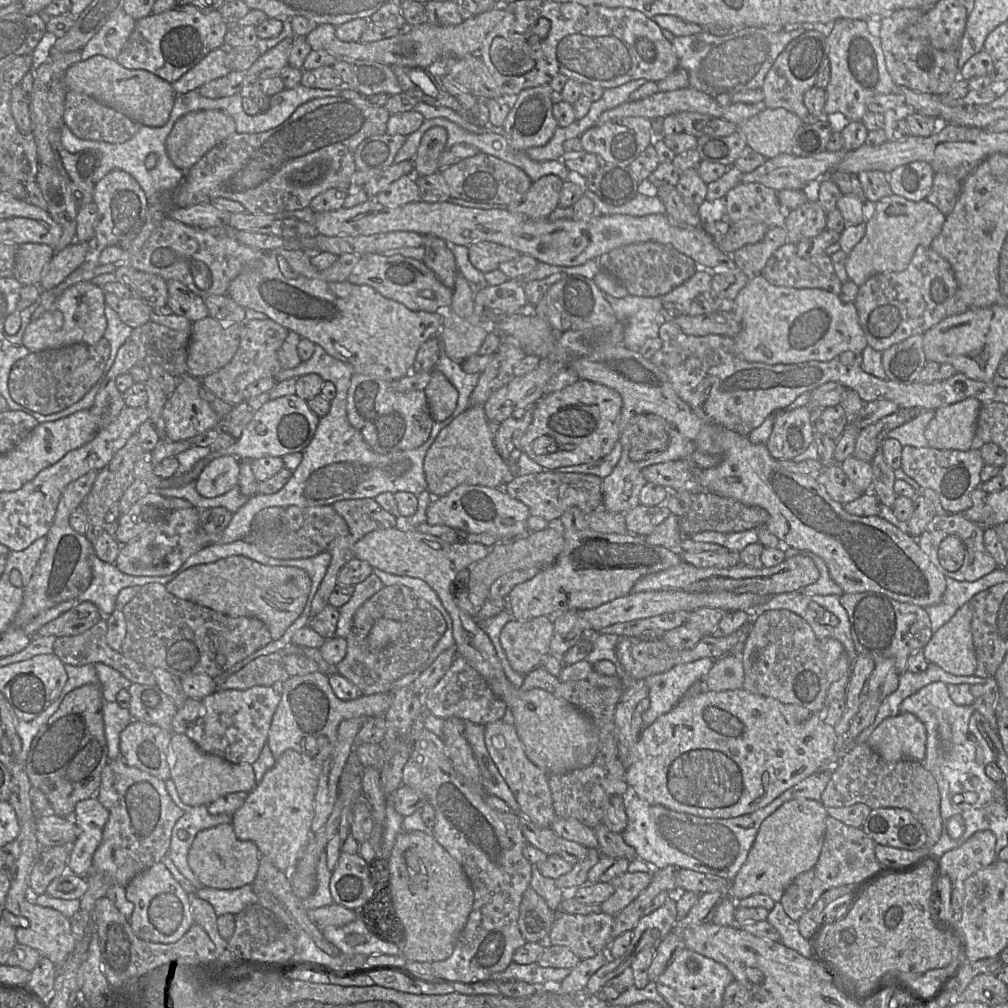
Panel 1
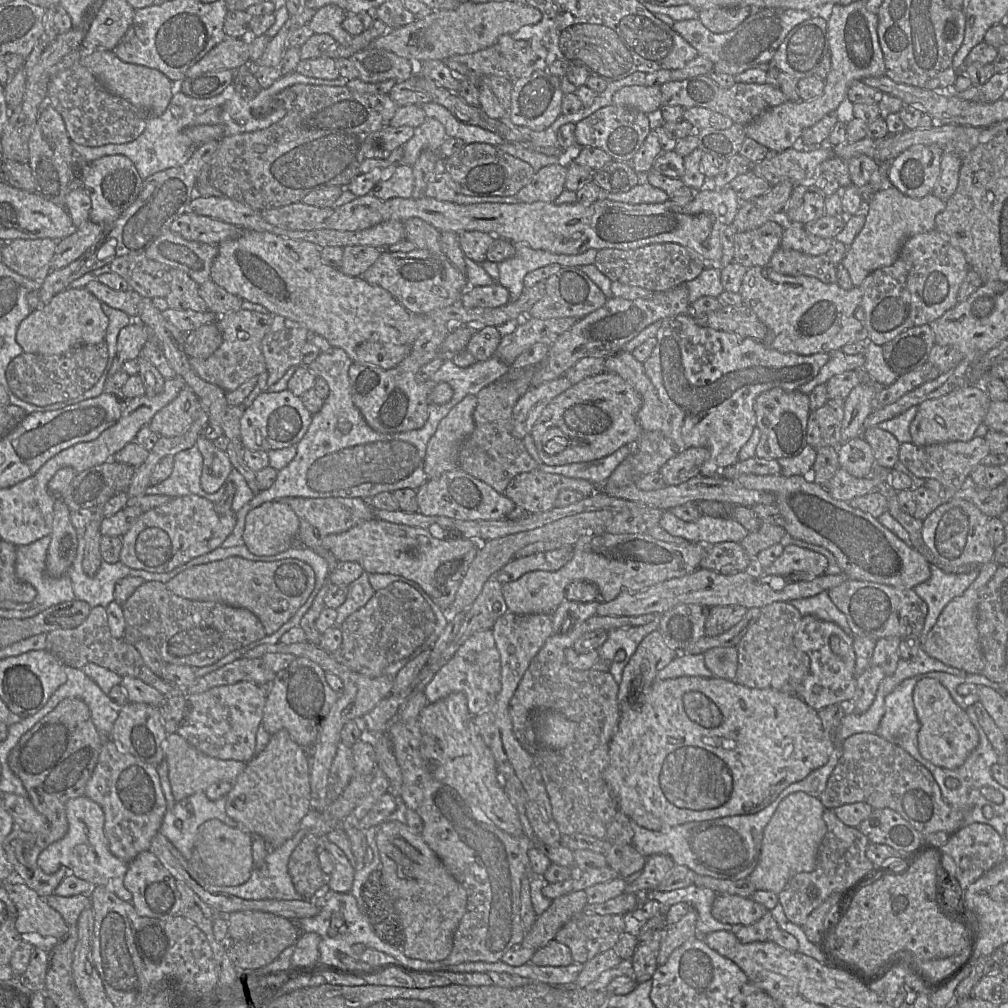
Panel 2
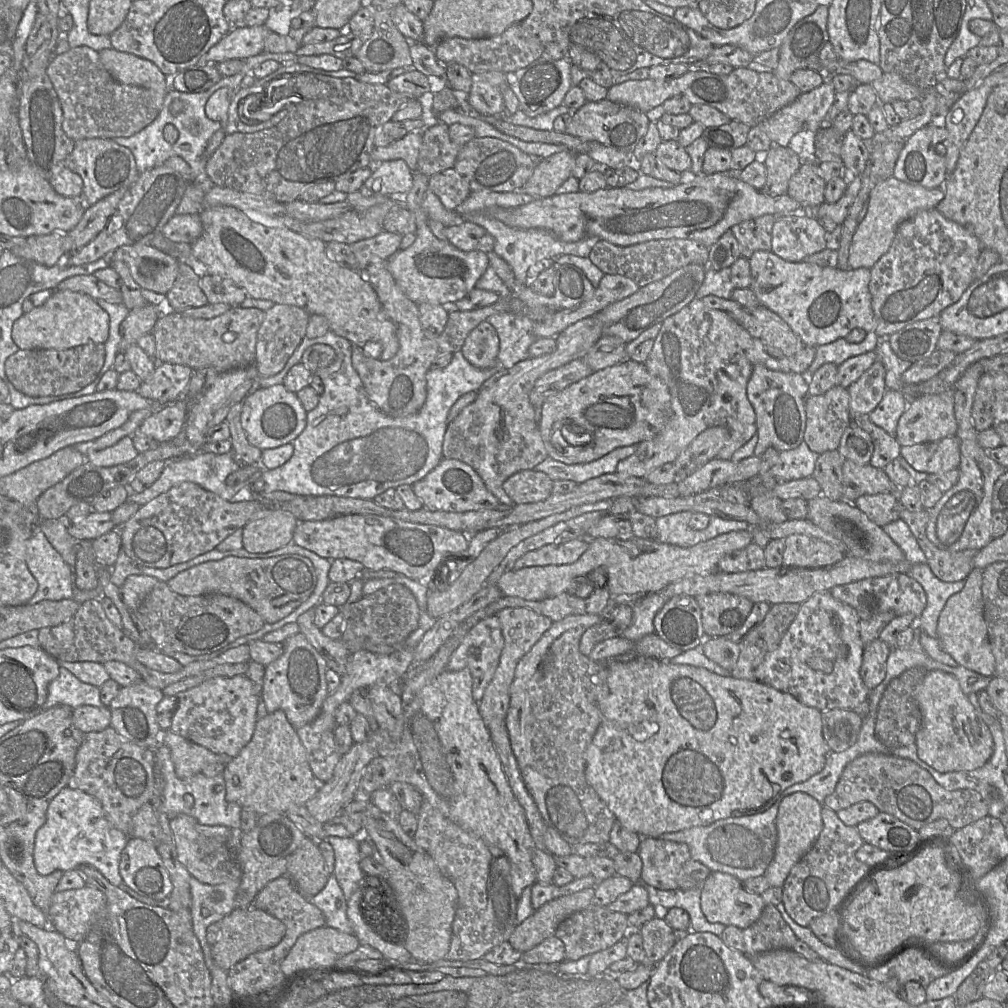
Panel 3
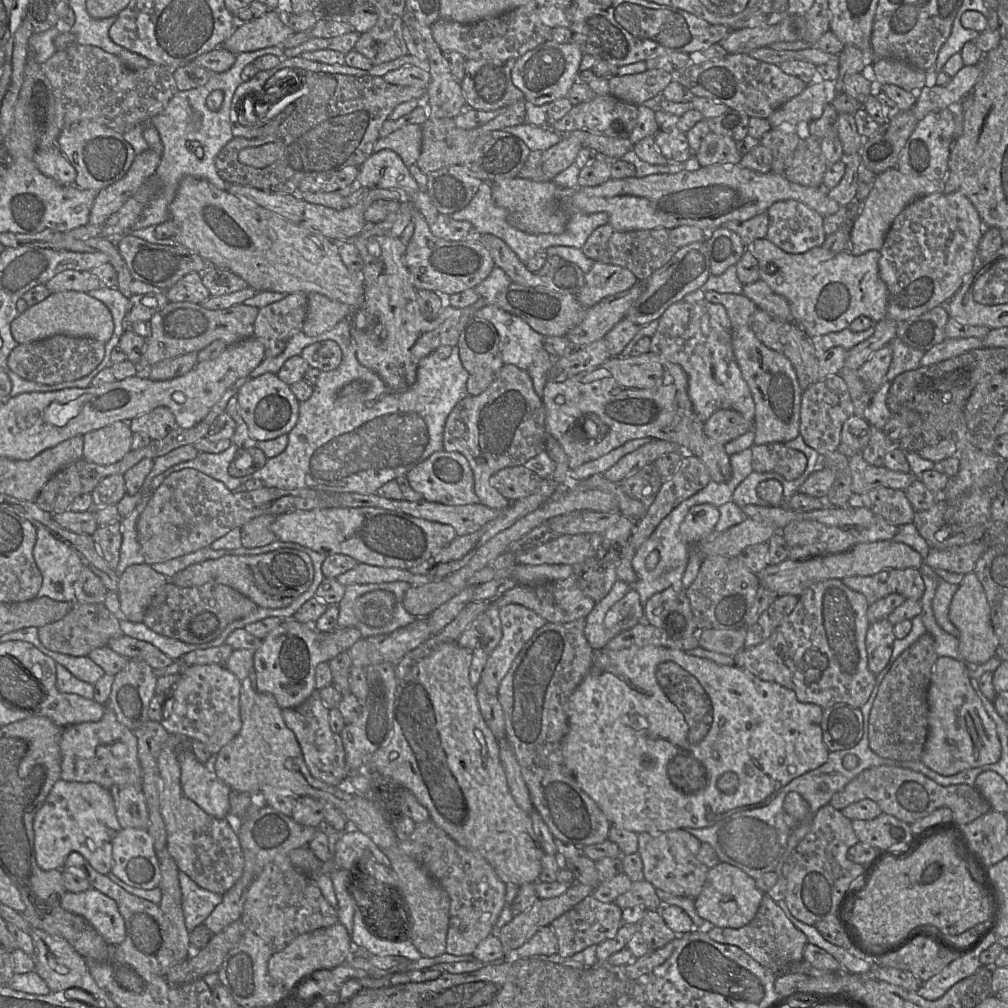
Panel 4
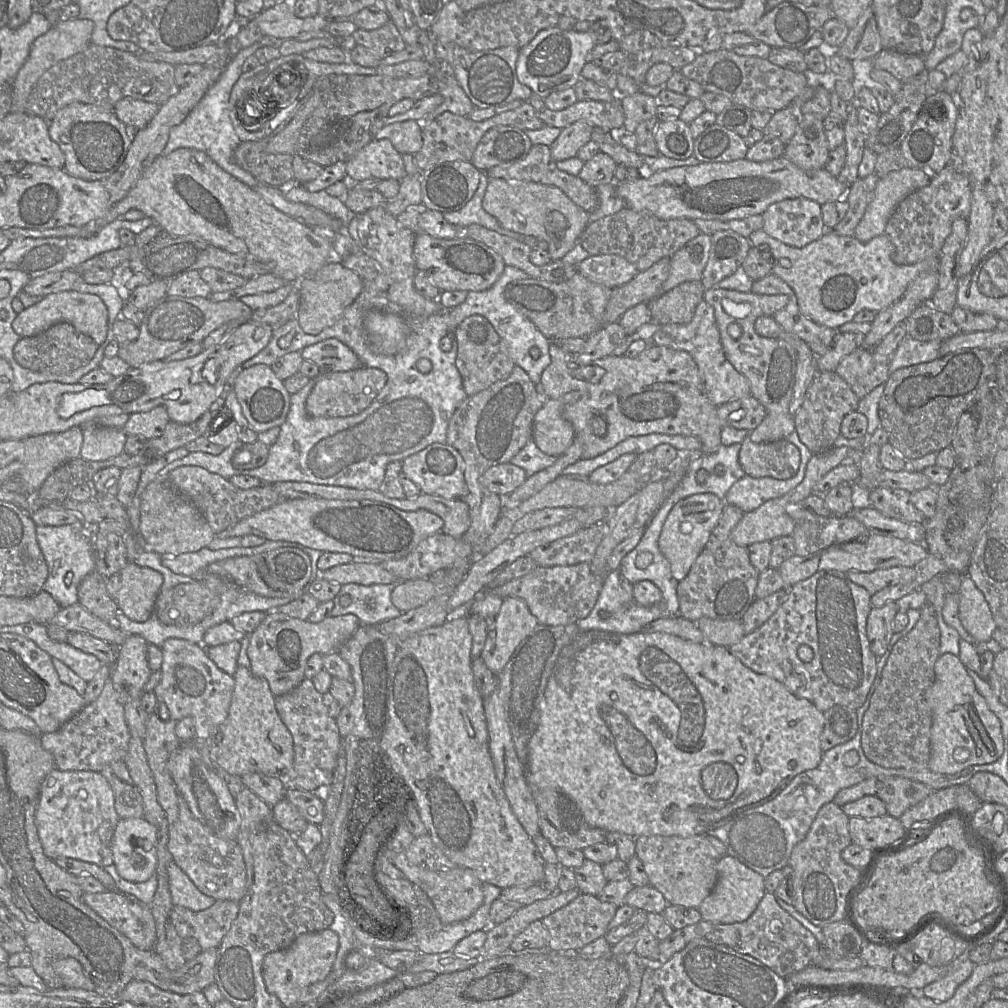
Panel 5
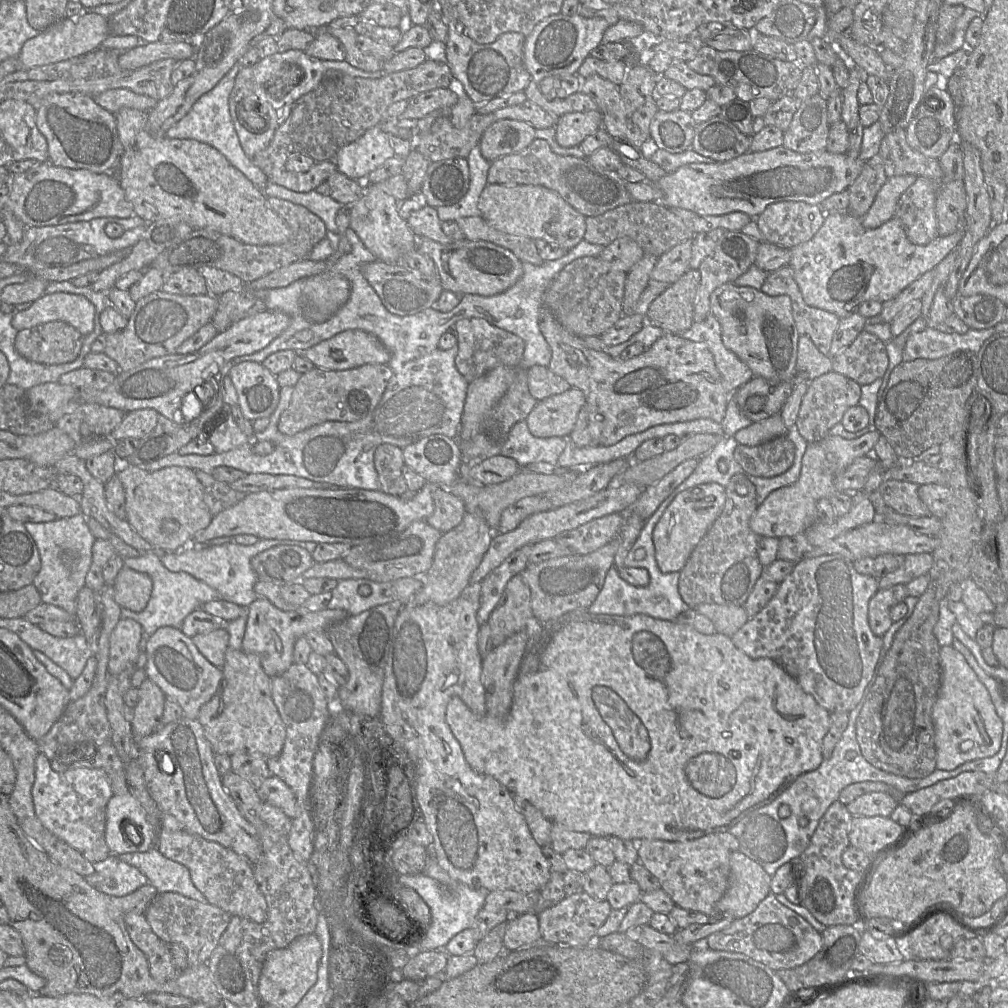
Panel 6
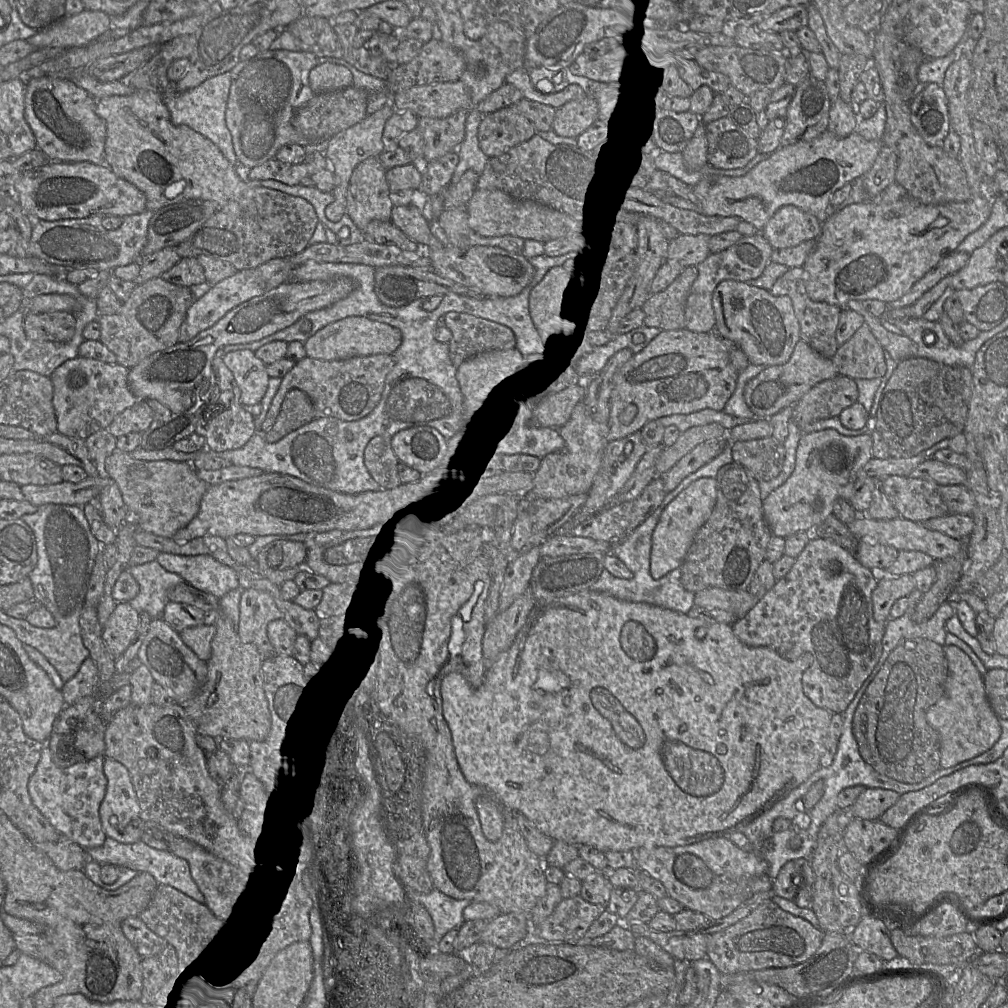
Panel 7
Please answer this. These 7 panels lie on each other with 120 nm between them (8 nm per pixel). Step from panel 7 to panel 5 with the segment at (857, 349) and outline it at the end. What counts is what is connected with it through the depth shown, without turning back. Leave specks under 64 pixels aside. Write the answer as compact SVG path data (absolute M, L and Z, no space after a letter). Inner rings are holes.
M857 347L839 362L835 372L861 399L880 384L885 384L888 369L889 362L877 361L873 350Z

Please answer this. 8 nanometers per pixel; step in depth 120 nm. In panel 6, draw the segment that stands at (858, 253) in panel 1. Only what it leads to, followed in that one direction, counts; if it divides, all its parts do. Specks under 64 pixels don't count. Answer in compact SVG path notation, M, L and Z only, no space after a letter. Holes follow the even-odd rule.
M915 175L889 177L862 219L863 226L868 229L874 229L892 219L895 216L900 197L916 182L917 178Z

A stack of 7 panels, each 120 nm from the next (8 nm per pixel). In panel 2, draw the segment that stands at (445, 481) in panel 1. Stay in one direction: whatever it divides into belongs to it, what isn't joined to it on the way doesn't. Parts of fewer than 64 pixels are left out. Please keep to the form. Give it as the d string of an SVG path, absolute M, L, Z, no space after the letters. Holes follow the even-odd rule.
M467 395L439 423L426 449L424 471L427 480L459 468L458 450L475 428L473 412L476 405L477 397Z

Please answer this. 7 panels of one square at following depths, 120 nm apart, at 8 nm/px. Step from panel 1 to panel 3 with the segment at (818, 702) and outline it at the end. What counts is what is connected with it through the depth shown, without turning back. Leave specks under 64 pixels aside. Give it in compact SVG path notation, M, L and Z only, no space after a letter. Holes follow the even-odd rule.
M799 603L771 605L762 622L740 643L739 657L731 676L737 679L756 680L755 668L767 653L779 646L785 632L796 618L800 606Z

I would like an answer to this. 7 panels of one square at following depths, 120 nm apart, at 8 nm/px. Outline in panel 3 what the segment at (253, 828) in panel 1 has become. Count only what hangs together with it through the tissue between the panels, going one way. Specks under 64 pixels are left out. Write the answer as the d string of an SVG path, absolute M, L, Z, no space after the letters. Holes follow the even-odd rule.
M282 710L268 713L256 721L252 739L224 767L223 778L226 800L258 815L284 814L294 805L303 806L315 796L320 787L310 769L305 748L296 729Z

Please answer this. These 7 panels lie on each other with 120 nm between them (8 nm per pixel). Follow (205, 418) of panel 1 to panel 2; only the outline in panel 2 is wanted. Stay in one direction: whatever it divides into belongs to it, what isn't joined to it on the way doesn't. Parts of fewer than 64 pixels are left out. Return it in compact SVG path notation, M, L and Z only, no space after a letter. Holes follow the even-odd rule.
M186 386L174 400L153 416L148 427L159 437L180 436L197 418L200 404L200 399Z

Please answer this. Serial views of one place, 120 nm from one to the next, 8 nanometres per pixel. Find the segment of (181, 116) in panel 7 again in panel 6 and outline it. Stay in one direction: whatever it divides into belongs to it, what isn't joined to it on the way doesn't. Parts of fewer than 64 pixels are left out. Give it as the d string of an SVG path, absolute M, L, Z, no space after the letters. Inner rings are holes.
M238 61L212 90L201 96L190 111L167 131L166 136L172 139L197 140L214 147L248 180L262 190L268 183L268 177L245 154L230 116L229 97L241 68L241 63Z

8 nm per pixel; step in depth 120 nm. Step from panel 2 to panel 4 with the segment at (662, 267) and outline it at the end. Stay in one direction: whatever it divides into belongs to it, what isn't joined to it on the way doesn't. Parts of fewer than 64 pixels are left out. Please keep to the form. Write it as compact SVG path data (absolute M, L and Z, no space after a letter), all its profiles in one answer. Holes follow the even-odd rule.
M607 223L591 233L581 251L594 262L626 268L639 281L646 281L655 271L664 266L680 248L694 242L706 241L707 235L696 226L617 231Z

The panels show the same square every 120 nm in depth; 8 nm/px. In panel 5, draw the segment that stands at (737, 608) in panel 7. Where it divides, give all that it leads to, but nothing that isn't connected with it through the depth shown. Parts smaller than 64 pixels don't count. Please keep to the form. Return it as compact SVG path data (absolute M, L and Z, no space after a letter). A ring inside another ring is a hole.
M702 617L695 623L703 633L705 641L715 646L729 648L745 635L741 620L721 621Z

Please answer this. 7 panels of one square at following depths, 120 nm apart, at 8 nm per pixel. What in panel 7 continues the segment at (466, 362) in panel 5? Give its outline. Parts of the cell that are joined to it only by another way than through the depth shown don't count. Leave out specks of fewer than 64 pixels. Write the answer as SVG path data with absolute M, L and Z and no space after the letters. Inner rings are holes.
M454 311L446 313L444 317L445 327L453 334L449 342L449 354L456 367L486 351L516 348L514 332L503 324Z

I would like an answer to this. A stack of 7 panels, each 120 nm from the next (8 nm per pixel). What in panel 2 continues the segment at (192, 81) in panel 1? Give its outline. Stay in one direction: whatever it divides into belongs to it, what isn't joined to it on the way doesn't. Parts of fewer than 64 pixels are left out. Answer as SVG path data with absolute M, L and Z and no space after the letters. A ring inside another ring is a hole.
M226 37L190 67L186 77L194 77L210 71L237 70L250 63L249 57L248 39Z

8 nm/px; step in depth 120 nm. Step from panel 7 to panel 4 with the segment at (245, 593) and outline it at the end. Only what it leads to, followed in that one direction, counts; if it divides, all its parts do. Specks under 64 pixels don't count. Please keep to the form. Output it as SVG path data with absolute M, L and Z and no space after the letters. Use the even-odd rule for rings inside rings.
M294 618L284 621L272 630L254 652L254 669L257 690L274 696L281 709L302 704L315 690L315 669L321 662L328 662L347 651L362 637L357 628L346 627L327 632L317 630L311 624L303 624Z

